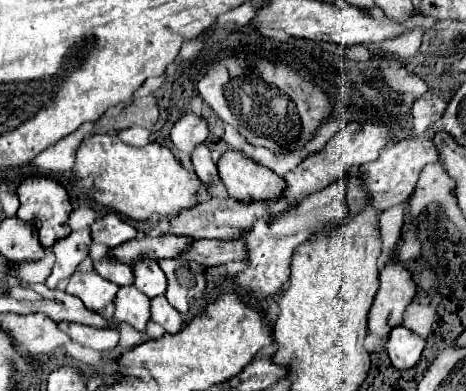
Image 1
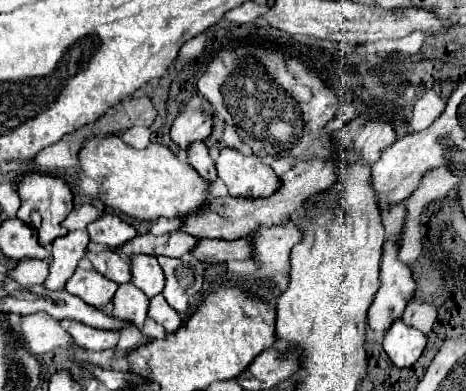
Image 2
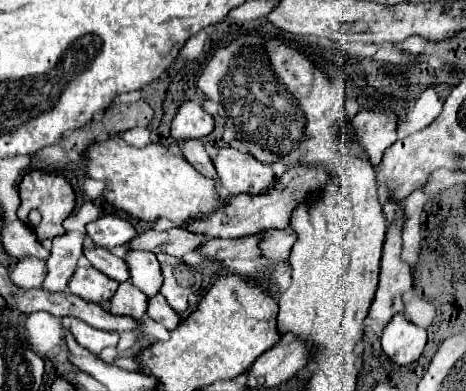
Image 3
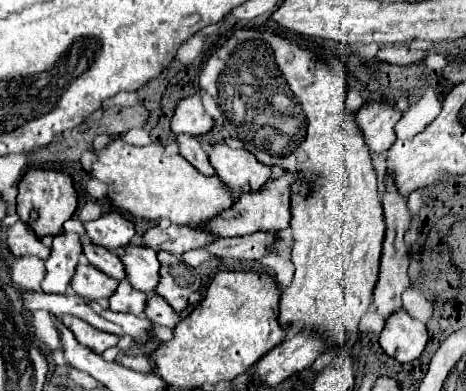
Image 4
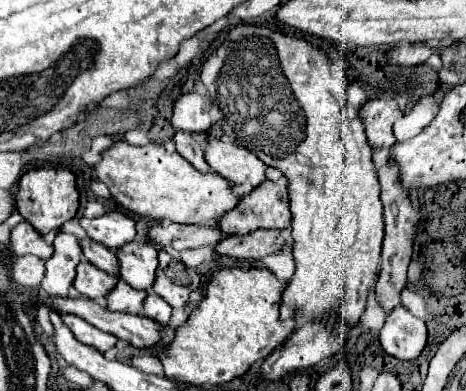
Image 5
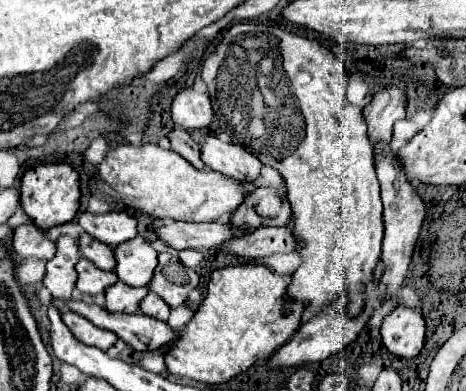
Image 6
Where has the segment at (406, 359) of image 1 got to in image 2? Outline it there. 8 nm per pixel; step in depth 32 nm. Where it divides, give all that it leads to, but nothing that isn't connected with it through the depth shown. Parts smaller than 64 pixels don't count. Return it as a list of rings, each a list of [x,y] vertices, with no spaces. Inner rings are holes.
[[[396,320],[396,324],[392,324],[384,336],[384,350],[398,368],[410,368],[414,362],[418,362],[424,346],[426,336],[420,330],[406,326],[402,320]]]

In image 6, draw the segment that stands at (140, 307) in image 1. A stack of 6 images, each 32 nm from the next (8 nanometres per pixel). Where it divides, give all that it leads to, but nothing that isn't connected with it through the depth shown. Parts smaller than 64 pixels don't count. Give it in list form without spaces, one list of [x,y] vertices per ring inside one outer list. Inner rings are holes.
[[[118,280],[106,292],[106,310],[136,314],[136,312],[140,312],[140,300],[146,294],[148,294],[148,288],[132,288],[132,286]]]

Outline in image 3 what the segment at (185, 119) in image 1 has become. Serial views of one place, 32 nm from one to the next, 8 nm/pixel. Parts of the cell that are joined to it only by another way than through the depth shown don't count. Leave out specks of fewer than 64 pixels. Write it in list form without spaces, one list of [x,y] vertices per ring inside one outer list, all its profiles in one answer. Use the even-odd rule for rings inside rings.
[[[188,100],[178,108],[178,114],[172,120],[170,136],[178,144],[184,144],[186,140],[208,136],[212,128],[214,128],[214,118],[200,106],[200,102]]]

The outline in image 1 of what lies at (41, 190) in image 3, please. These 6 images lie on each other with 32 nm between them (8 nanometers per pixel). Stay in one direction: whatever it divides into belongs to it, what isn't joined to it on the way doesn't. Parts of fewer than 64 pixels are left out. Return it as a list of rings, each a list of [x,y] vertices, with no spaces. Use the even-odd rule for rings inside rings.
[[[26,178],[18,186],[18,198],[20,198],[20,208],[18,208],[18,218],[30,220],[30,222],[40,222],[38,232],[40,232],[40,244],[44,248],[52,248],[56,240],[62,236],[68,236],[72,228],[68,226],[68,216],[72,212],[70,198],[66,190],[52,178]]]

